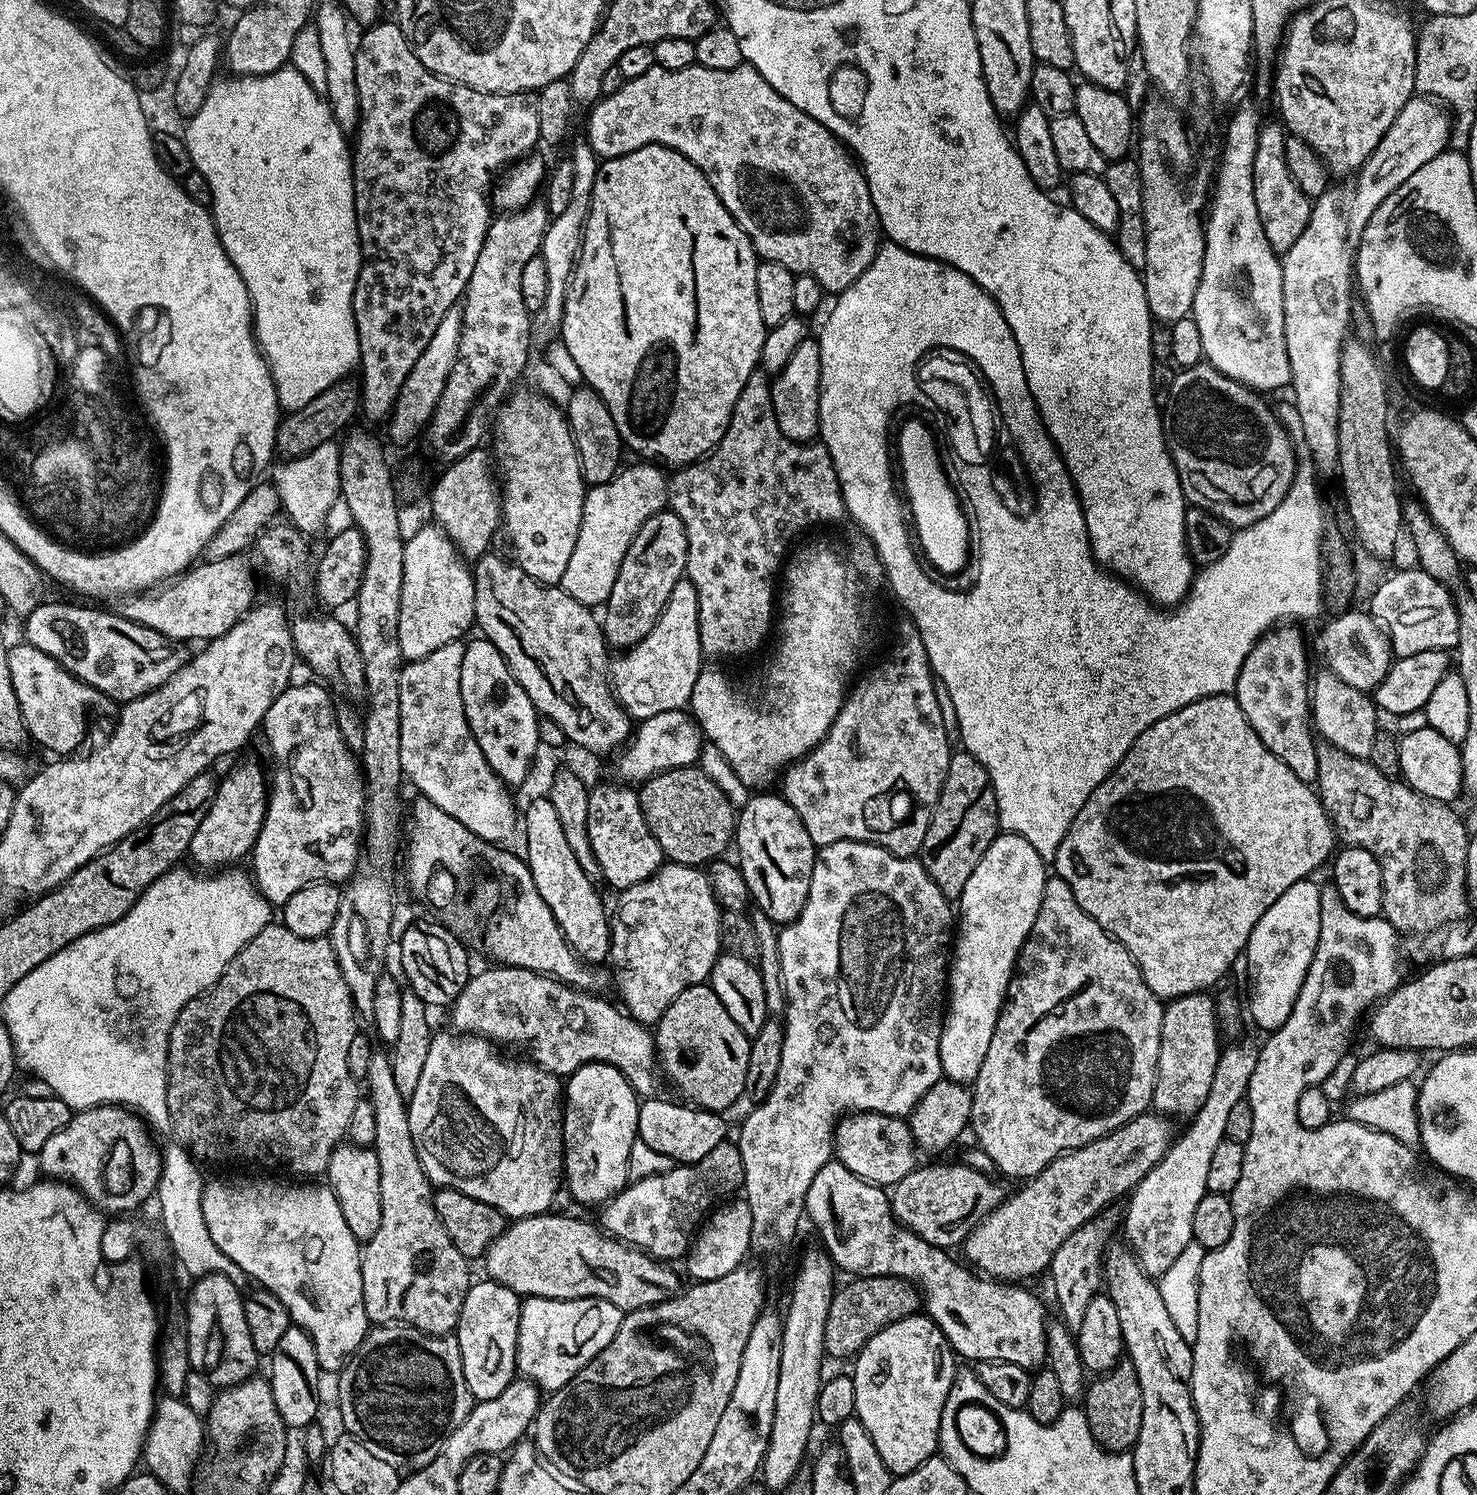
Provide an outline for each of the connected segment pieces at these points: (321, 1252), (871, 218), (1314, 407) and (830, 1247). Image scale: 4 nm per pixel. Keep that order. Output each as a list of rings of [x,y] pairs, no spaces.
[[[211,1180],[205,1183],[201,1190],[202,1213],[206,1220],[206,1227],[210,1230],[210,1235],[214,1240],[218,1250],[241,1267],[245,1272],[247,1279],[254,1282],[257,1280],[259,1287],[265,1292],[274,1294],[278,1302],[288,1311],[288,1319],[295,1327],[302,1332],[308,1333],[308,1339],[311,1340],[316,1355],[315,1363],[318,1362],[328,1372],[339,1373],[347,1364],[351,1356],[356,1355],[356,1349],[364,1341],[365,1336],[370,1331],[370,1321],[366,1314],[364,1305],[364,1295],[362,1294],[362,1270],[360,1269],[360,1258],[362,1255],[362,1244],[350,1234],[350,1226],[346,1226],[346,1218],[342,1218],[342,1210],[336,1201],[336,1195],[332,1189],[320,1182],[304,1182],[308,1184],[287,1184],[284,1180]]]
[[[697,63],[684,69],[666,69],[657,66],[646,70],[646,74],[638,74],[638,78],[625,80],[621,88],[614,90],[614,94],[601,95],[600,99],[592,105],[587,116],[588,145],[596,151],[597,157],[604,160],[630,154],[647,144],[661,144],[682,153],[687,160],[694,162],[694,166],[698,166],[698,170],[702,170],[702,174],[718,194],[722,206],[726,206],[726,210],[738,222],[740,229],[752,239],[752,245],[760,260],[778,262],[786,266],[786,270],[802,276],[813,276],[824,288],[825,293],[839,294],[847,290],[864,273],[866,266],[870,266],[881,246],[882,229],[878,214],[874,210],[874,202],[870,198],[870,186],[864,176],[864,169],[854,159],[851,151],[833,132],[826,130],[822,122],[810,118],[810,114],[798,110],[798,106],[786,102],[786,98],[782,98],[782,94],[778,94],[778,90],[774,90],[774,86],[770,86],[770,82],[766,82],[766,78],[762,78],[762,74],[758,74],[758,70],[754,70],[749,64],[742,63],[734,70],[710,70]]]
[[[1419,94],[1398,110],[1398,118],[1386,130],[1382,142],[1370,154],[1370,158],[1355,173],[1351,182],[1340,182],[1330,186],[1321,196],[1315,197],[1310,214],[1310,222],[1306,222],[1306,230],[1302,230],[1298,242],[1283,253],[1282,263],[1282,294],[1284,295],[1284,325],[1286,326],[1286,352],[1290,358],[1292,382],[1290,392],[1296,395],[1294,406],[1298,410],[1298,418],[1302,422],[1303,447],[1308,447],[1311,463],[1315,464],[1317,473],[1335,473],[1338,468],[1338,406],[1340,405],[1340,351],[1344,349],[1344,341],[1349,335],[1348,323],[1352,320],[1352,292],[1354,296],[1354,259],[1356,249],[1360,246],[1360,236],[1364,227],[1372,220],[1374,210],[1414,174],[1414,170],[1426,166],[1430,158],[1445,151],[1450,144],[1450,116],[1437,101]]]
[[[837,1160],[828,1161],[808,1187],[804,1212],[807,1219],[809,1216],[816,1226],[826,1244],[825,1252],[839,1271],[842,1269],[855,1277],[894,1276],[921,1284],[925,1313],[943,1333],[945,1343],[962,1357],[979,1363],[1013,1362],[1029,1370],[1037,1369],[1045,1363],[1050,1348],[1046,1310],[1041,1300],[1030,1291],[1014,1286],[1015,1284],[997,1284],[993,1279],[978,1275],[963,1263],[960,1265],[952,1260],[945,1249],[934,1247],[918,1238],[898,1223],[892,1213],[891,1197],[881,1185],[866,1183]]]

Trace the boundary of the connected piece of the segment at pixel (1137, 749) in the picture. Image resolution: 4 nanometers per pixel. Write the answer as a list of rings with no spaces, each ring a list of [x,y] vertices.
[[[1213,694],[1196,700],[1192,704],[1187,704],[1185,708],[1179,708],[1174,714],[1170,714],[1166,718],[1162,718],[1158,722],[1154,722],[1154,726],[1150,726],[1140,737],[1134,742],[1134,746],[1126,754],[1126,758],[1122,758],[1122,762],[1114,769],[1103,782],[1094,790],[1094,794],[1090,794],[1090,798],[1086,802],[1086,806],[1082,806],[1082,810],[1078,810],[1078,818],[1074,818],[1074,822],[1070,826],[1070,830],[1066,834],[1066,838],[1062,838],[1062,842],[1058,846],[1058,854],[1054,861],[1055,875],[1061,876],[1070,886],[1070,890],[1074,890],[1074,898],[1078,902],[1078,906],[1082,906],[1082,910],[1086,910],[1086,914],[1090,914],[1090,918],[1094,918],[1094,922],[1098,922],[1098,926],[1102,926],[1102,930],[1106,930],[1119,944],[1127,950],[1134,962],[1138,966],[1138,970],[1142,974],[1142,978],[1146,982],[1146,986],[1150,986],[1150,990],[1158,997],[1161,1002],[1171,1002],[1190,996],[1195,992],[1207,993],[1208,988],[1212,988],[1228,971],[1232,968],[1232,963],[1236,959],[1241,959],[1242,953],[1248,944],[1248,939],[1255,929],[1256,923],[1262,918],[1262,914],[1269,908],[1275,900],[1286,890],[1290,890],[1290,886],[1294,886],[1294,882],[1299,880],[1307,880],[1313,875],[1315,868],[1320,868],[1329,863],[1330,857],[1337,851],[1338,833],[1333,825],[1332,817],[1328,815],[1328,809],[1324,807],[1321,797],[1315,791],[1312,792],[1307,783],[1297,778],[1294,770],[1290,770],[1290,766],[1286,766],[1286,762],[1279,760],[1272,751],[1262,742],[1262,738],[1258,738],[1258,734],[1254,730],[1254,726],[1250,726],[1250,722],[1246,718],[1246,714],[1242,710],[1242,706],[1237,702],[1235,695],[1232,694]]]

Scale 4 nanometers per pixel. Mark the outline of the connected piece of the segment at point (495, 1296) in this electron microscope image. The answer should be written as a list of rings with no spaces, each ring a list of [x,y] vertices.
[[[483,1279],[469,1287],[454,1329],[466,1386],[476,1402],[498,1398],[498,1394],[502,1394],[502,1390],[506,1390],[506,1386],[510,1386],[518,1376],[516,1351],[522,1298],[494,1279]]]

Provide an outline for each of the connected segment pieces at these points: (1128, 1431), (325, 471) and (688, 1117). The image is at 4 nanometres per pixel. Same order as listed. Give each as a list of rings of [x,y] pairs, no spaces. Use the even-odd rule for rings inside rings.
[[[1124,1358],[1110,1372],[1087,1385],[1082,1397],[1086,1427],[1101,1448],[1109,1452],[1127,1453],[1136,1447],[1138,1430],[1142,1426],[1142,1390],[1138,1386],[1138,1374],[1131,1360]]]
[[[335,441],[316,446],[304,455],[291,457],[271,467],[271,483],[276,488],[283,511],[287,519],[301,533],[309,534],[321,528],[334,504],[339,501],[341,488],[340,448]]]
[[[648,1098],[641,1103],[636,1127],[638,1139],[646,1142],[650,1150],[658,1150],[658,1154],[677,1165],[693,1164],[706,1158],[706,1154],[710,1154],[714,1146],[725,1141],[727,1136],[724,1135],[728,1128],[724,1125],[723,1115],[706,1112],[695,1106],[685,1106],[683,1103],[667,1104],[664,1100],[656,1099]]]

